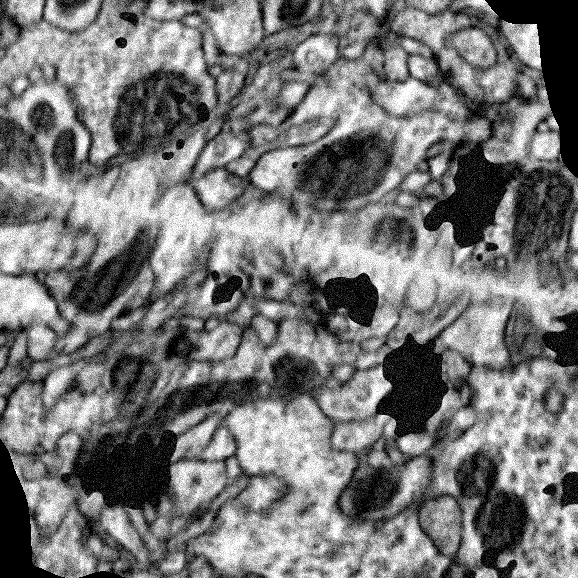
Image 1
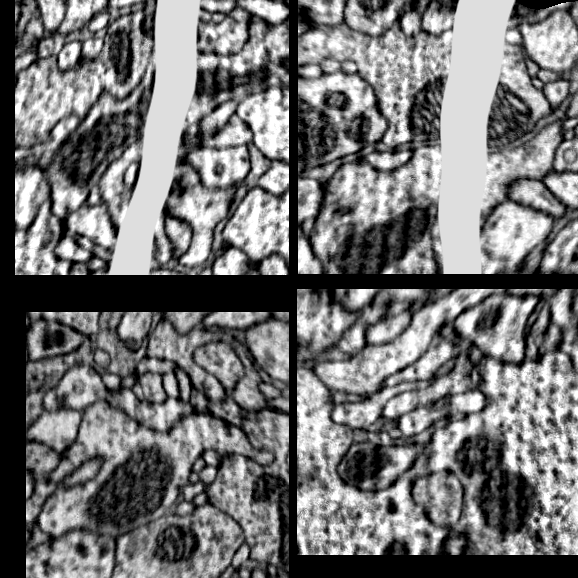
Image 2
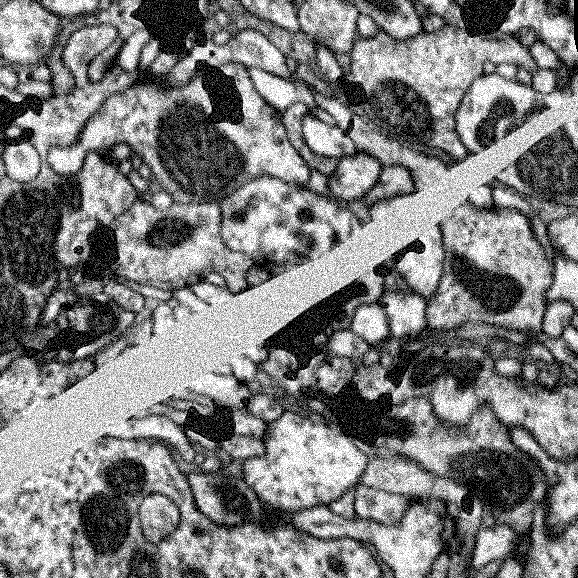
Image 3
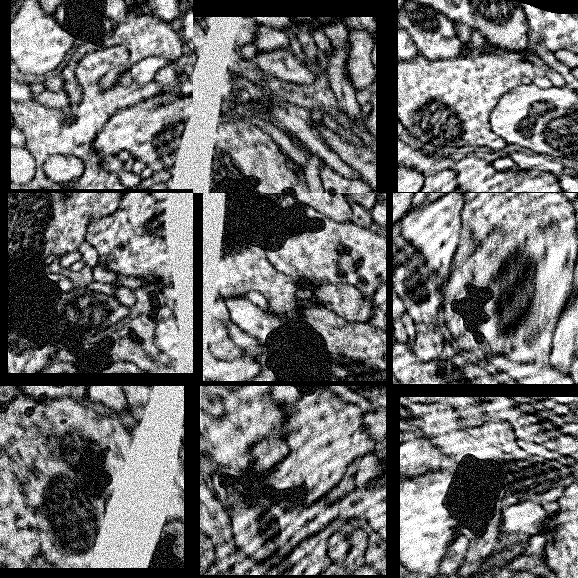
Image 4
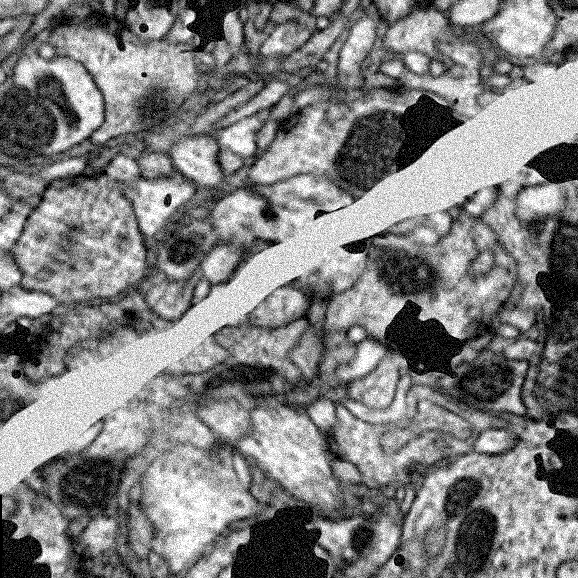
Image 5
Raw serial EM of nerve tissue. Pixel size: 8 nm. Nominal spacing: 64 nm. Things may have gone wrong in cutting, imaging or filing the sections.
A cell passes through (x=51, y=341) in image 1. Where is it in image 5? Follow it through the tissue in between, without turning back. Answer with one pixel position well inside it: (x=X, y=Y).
(x=6, y=276)

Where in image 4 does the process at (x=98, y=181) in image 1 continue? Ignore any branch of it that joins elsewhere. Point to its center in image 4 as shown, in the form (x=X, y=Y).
(x=502, y=164)

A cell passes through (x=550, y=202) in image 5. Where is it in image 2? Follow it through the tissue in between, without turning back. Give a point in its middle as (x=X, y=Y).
(x=143, y=474)

